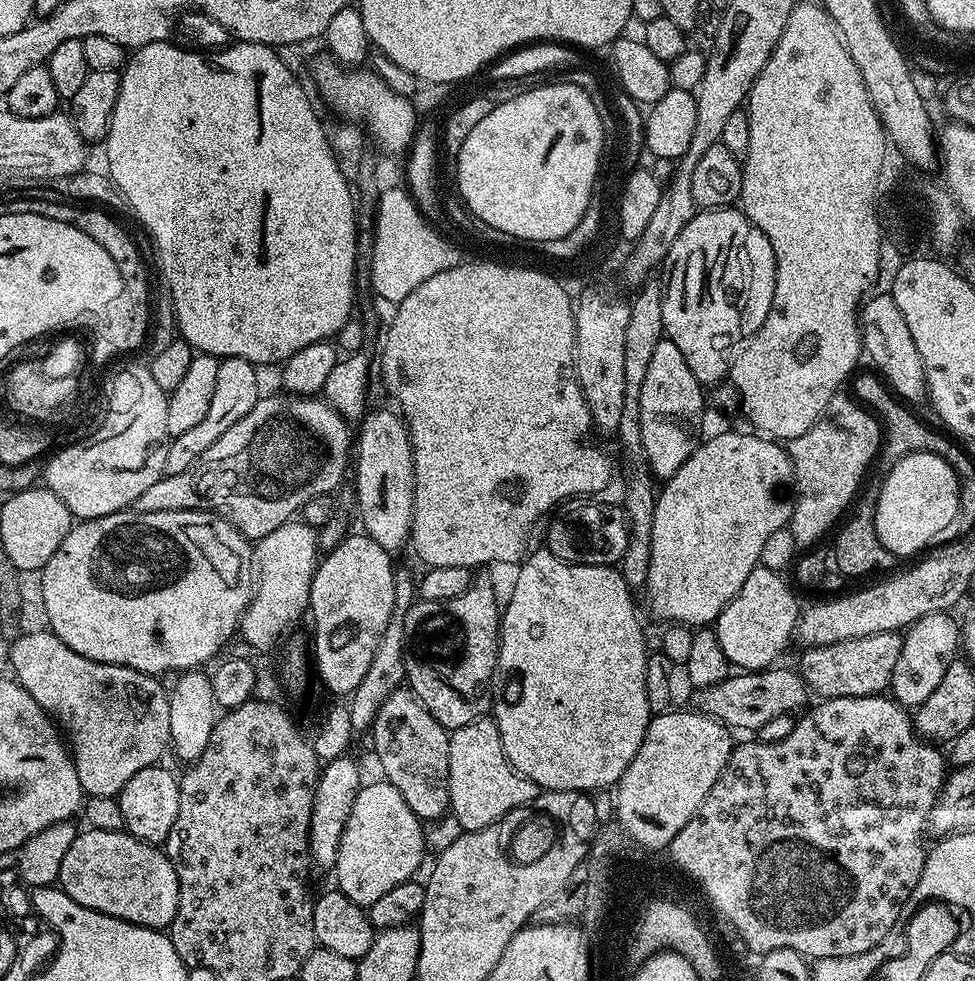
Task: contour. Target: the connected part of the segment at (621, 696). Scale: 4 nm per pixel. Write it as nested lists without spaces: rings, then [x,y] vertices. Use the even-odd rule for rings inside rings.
[[[541,550],[527,557],[519,565],[518,571],[520,573],[516,576],[516,581],[512,584],[512,593],[508,596],[508,605],[503,605],[502,615],[500,617],[500,650],[496,653],[496,675],[494,677],[494,687],[492,690],[492,711],[491,715],[494,717],[496,725],[498,726],[498,734],[502,738],[502,746],[506,758],[512,763],[513,768],[520,772],[527,778],[532,780],[541,790],[548,789],[550,791],[576,791],[585,793],[595,793],[595,788],[608,788],[619,784],[622,774],[626,770],[626,766],[630,766],[630,762],[634,758],[634,754],[638,754],[638,746],[642,746],[642,738],[648,729],[648,722],[652,719],[654,713],[650,710],[650,706],[646,702],[646,662],[648,661],[648,653],[650,645],[644,641],[644,628],[640,625],[640,616],[636,613],[636,604],[632,601],[634,595],[633,589],[628,586],[623,578],[621,569],[616,566],[609,566],[607,564],[568,564],[565,560],[558,559],[554,553]]]

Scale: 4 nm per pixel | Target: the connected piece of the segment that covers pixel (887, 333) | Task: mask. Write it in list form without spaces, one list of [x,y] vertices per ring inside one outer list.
[[[873,295],[862,305],[858,313],[861,331],[861,345],[865,355],[878,368],[877,373],[888,384],[889,389],[901,400],[908,404],[924,402],[927,399],[927,380],[922,356],[918,346],[907,329],[906,320],[891,295]]]

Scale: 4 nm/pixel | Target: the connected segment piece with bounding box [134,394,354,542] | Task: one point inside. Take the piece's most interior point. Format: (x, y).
(290, 449)

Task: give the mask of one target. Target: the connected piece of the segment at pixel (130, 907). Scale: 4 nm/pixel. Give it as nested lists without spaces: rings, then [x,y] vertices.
[[[88,828],[81,831],[74,838],[74,842],[70,842],[66,858],[62,858],[58,884],[66,894],[70,894],[70,898],[74,898],[74,902],[78,902],[78,906],[98,910],[102,914],[131,924],[140,924],[143,928],[167,929],[178,910],[178,878],[167,855],[157,845],[142,842],[124,830],[107,832]]]

